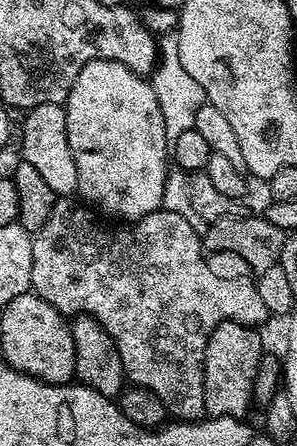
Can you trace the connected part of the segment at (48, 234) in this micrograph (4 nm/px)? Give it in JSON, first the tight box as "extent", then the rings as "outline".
{"extent":[31,197,270,421],"outline":[[[69,197],[58,198],[57,204],[51,209],[51,217],[47,217],[47,225],[43,225],[43,229],[39,229],[33,235],[33,248],[31,249],[31,291],[32,294],[38,295],[43,301],[47,301],[60,315],[72,317],[75,315],[90,315],[95,321],[99,321],[99,325],[103,325],[103,329],[107,329],[107,333],[111,333],[111,337],[115,341],[115,345],[119,349],[119,357],[123,357],[123,369],[125,370],[126,380],[134,387],[146,387],[151,389],[151,393],[155,393],[155,397],[159,397],[159,401],[163,401],[166,412],[170,416],[176,417],[181,421],[197,421],[206,414],[205,409],[205,350],[207,349],[207,341],[211,337],[211,333],[221,323],[227,320],[236,323],[245,323],[249,327],[256,328],[257,323],[261,323],[264,319],[270,318],[267,305],[263,305],[262,298],[257,292],[256,282],[245,279],[224,279],[221,275],[216,275],[209,268],[206,252],[203,250],[202,236],[193,228],[187,220],[179,213],[173,213],[164,209],[160,211],[152,211],[147,217],[136,220],[129,225],[121,225],[118,231],[112,231],[109,227],[96,227],[93,219],[84,211],[86,208],[80,202],[74,201]]]}

